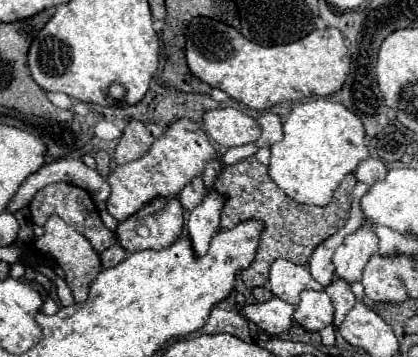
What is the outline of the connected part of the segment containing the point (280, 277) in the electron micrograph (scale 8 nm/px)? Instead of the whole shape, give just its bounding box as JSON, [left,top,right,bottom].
[270,259,322,305]

